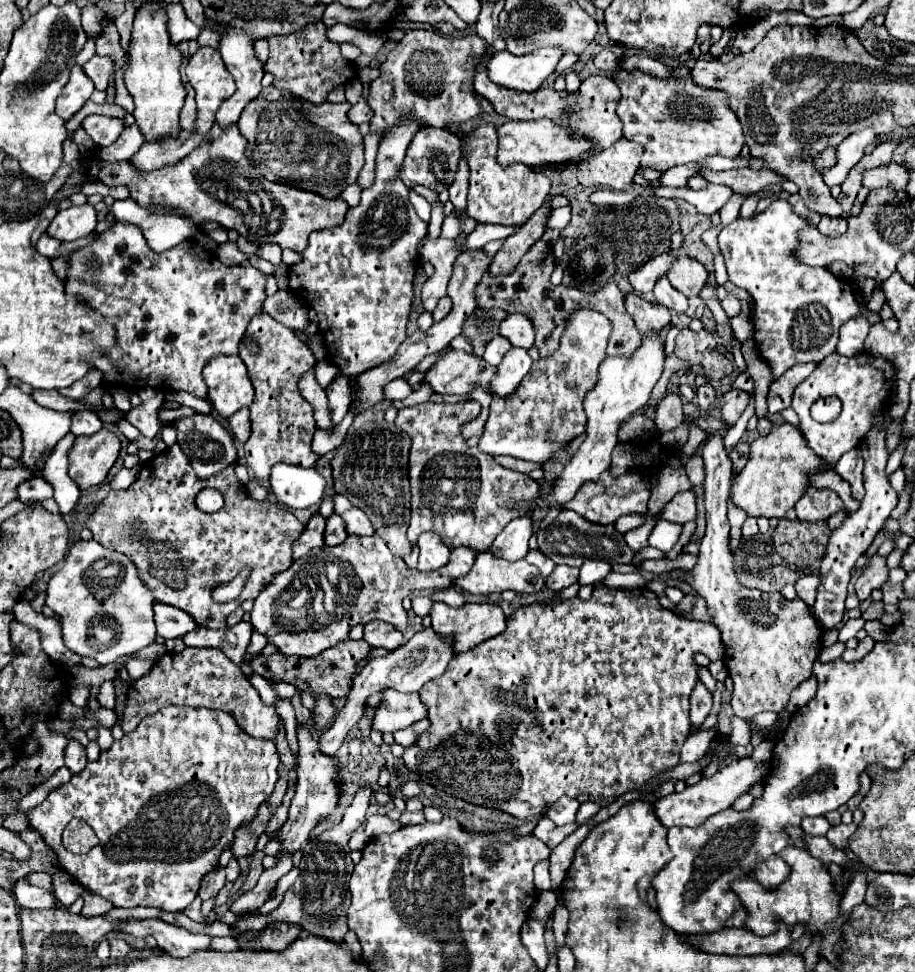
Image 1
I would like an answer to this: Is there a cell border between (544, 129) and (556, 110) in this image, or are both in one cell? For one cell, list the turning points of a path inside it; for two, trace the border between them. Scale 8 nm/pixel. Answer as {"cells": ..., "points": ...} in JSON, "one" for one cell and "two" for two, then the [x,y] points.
{"cells":"two","points":[[509,121],[548,119],[554,121],[557,125],[570,127],[574,130],[574,138],[583,138],[591,143],[591,149],[584,152],[582,157]]}

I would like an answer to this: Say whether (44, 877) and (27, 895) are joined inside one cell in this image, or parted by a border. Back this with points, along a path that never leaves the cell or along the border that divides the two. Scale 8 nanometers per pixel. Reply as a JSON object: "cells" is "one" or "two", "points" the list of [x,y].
{"cells":"two","points":[[25,877],[25,879],[27,879],[27,881],[32,886],[38,886],[38,888],[45,888],[46,890],[52,891]]}

